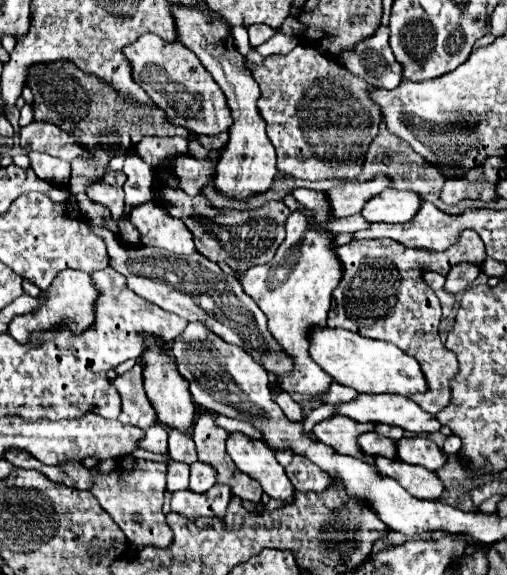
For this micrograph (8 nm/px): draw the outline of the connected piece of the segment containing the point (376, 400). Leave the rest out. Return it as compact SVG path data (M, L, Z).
M357 394L355 400L351 402L343 402L337 406L319 406L316 410L308 412L303 420L304 430L307 434L311 433L313 426L333 414L343 414L349 416L357 422L381 422L381 424L389 424L389 426L399 426L403 430L409 432L437 432L441 428L439 420L433 414L423 412L413 400L405 398L405 396L387 396L387 394Z

